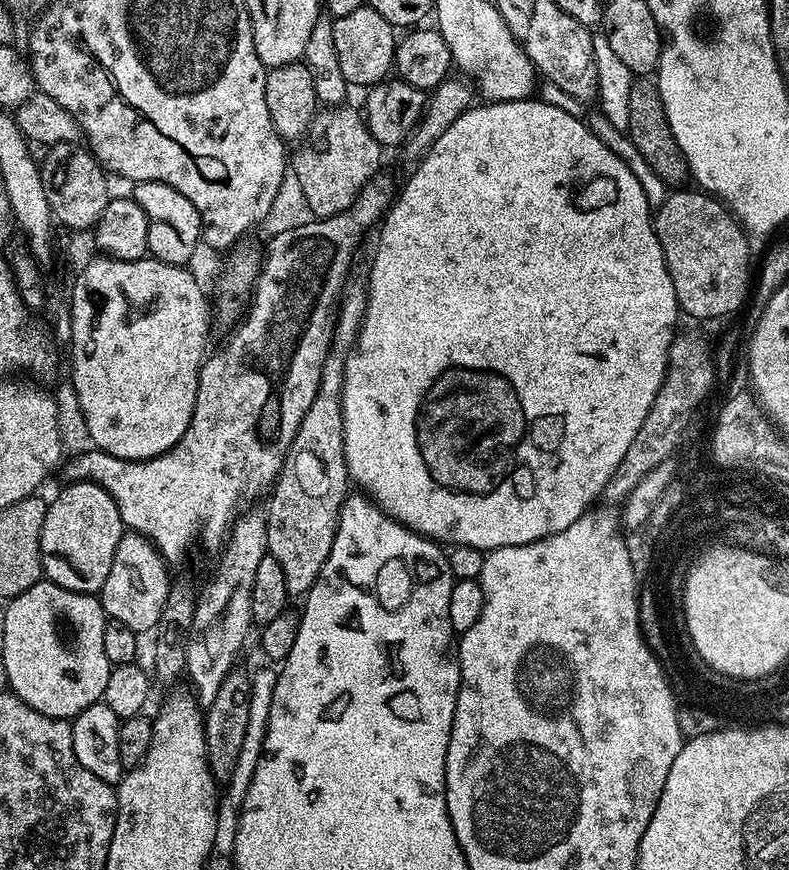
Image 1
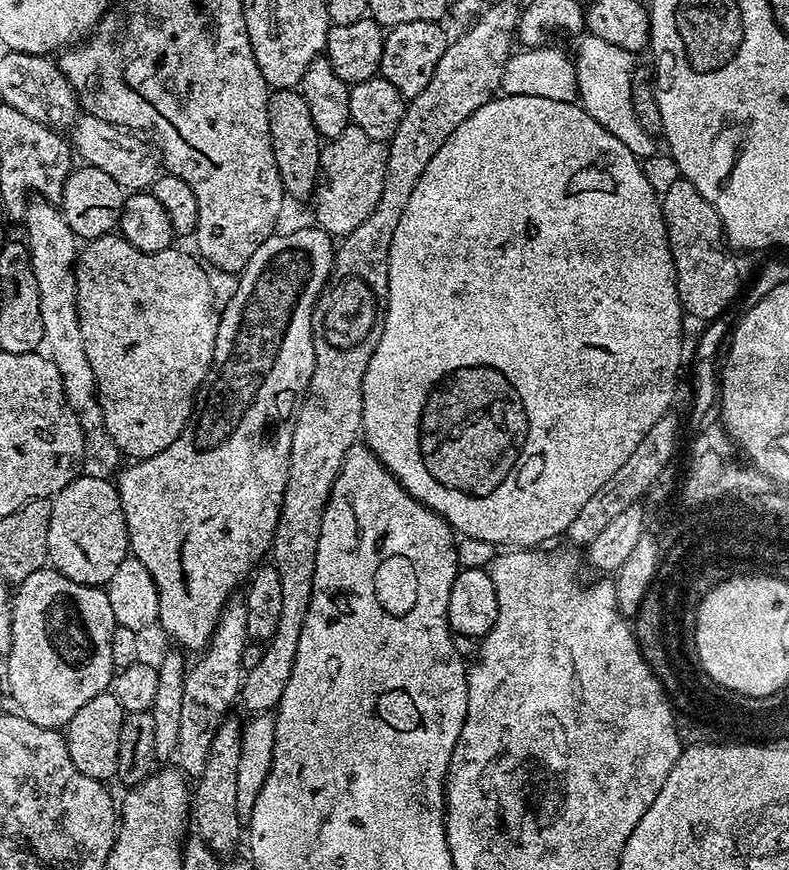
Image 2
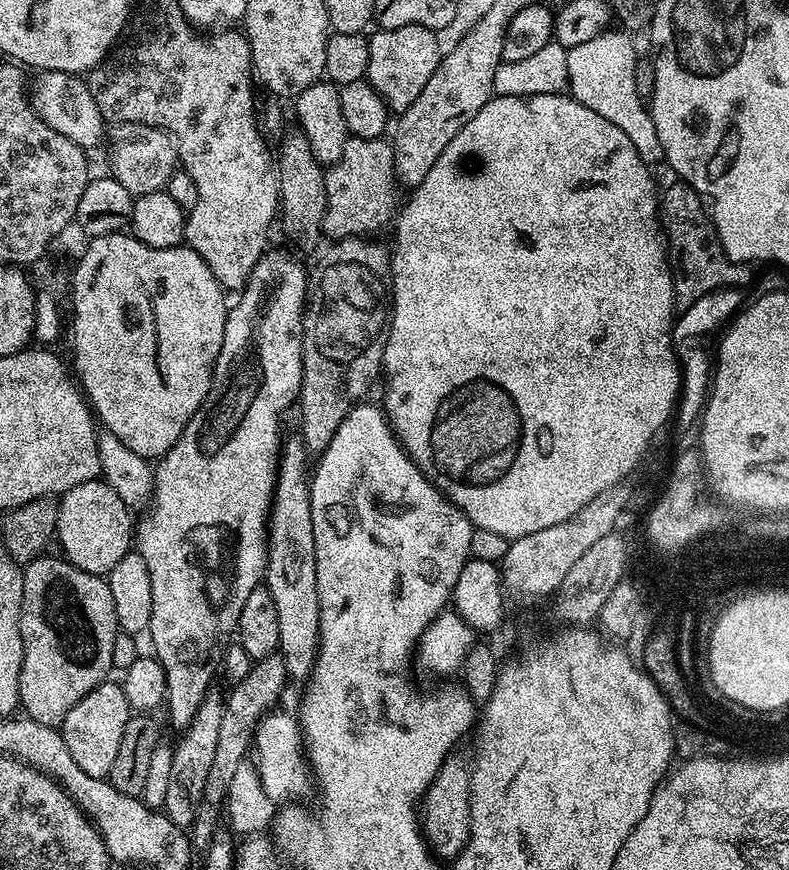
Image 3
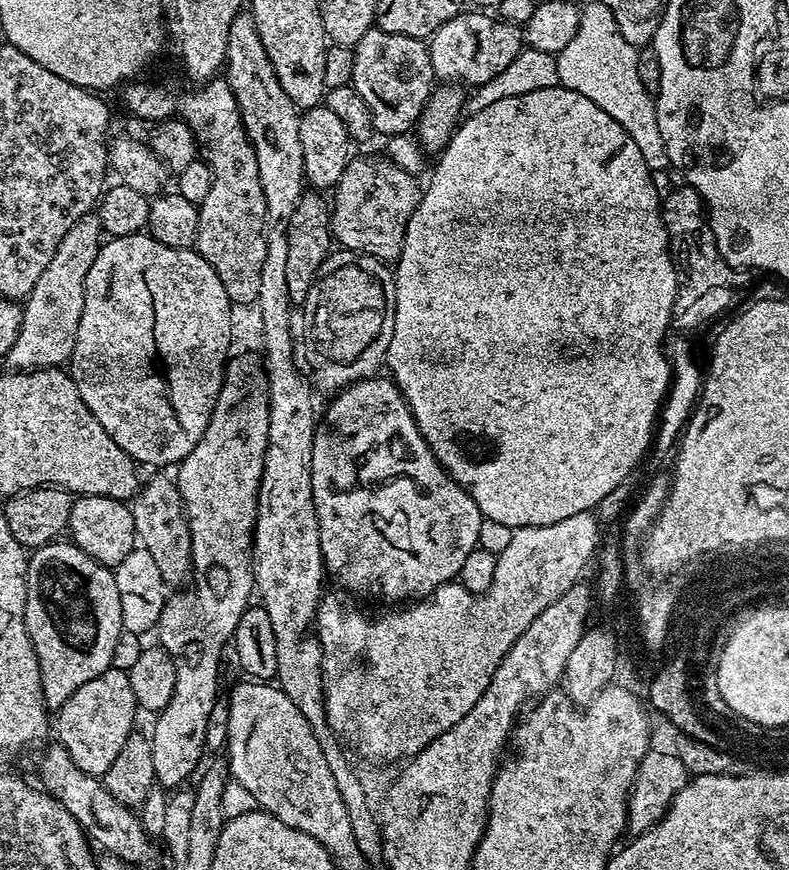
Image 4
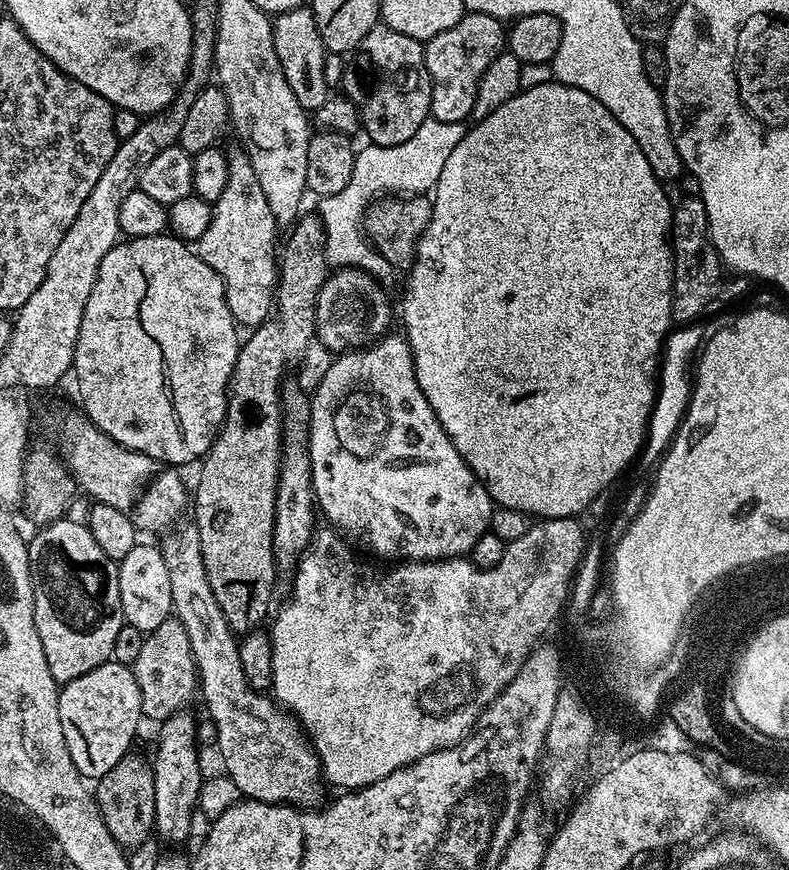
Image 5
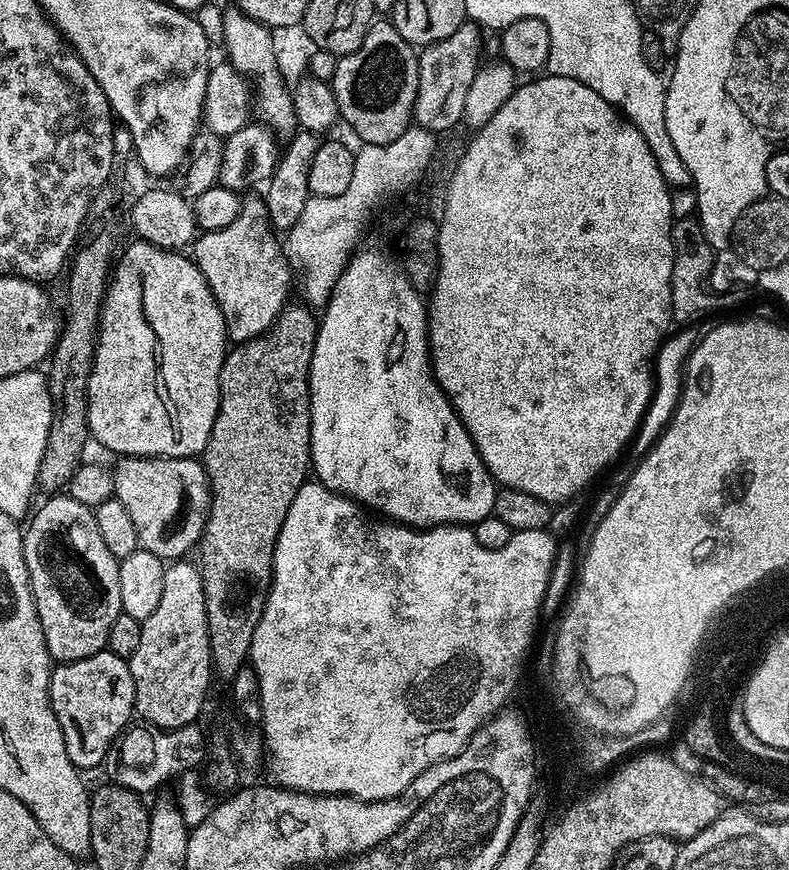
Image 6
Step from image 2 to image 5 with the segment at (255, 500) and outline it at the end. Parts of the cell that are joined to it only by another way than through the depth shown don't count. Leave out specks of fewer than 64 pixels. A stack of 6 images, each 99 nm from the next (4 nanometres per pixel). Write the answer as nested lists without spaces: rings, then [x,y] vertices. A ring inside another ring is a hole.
[[[191,711],[175,712],[169,720],[163,721],[159,725],[160,741],[156,744],[156,757],[151,757],[152,773],[154,774],[154,832],[158,837],[161,836],[168,846],[180,846],[180,843],[186,841],[192,834],[192,821],[198,812],[200,802],[200,785],[202,775],[200,776],[200,756],[198,743],[196,740],[197,717],[191,716]]]

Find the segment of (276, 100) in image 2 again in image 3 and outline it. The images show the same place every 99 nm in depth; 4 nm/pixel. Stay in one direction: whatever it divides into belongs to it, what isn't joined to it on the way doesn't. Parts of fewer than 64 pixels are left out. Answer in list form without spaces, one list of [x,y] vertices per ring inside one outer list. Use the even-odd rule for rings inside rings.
[[[285,131],[278,152],[278,175],[280,177],[280,207],[278,224],[284,227],[291,247],[312,248],[324,236],[324,219],[328,213],[326,202],[326,182],[324,181],[325,165],[314,158],[310,142],[306,142],[303,132]]]

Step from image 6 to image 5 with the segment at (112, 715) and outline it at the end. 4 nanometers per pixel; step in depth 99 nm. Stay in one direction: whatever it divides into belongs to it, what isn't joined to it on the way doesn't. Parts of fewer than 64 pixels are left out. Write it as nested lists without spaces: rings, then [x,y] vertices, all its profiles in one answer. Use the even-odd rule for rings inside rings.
[[[109,662],[60,688],[58,718],[62,718],[66,750],[70,750],[70,758],[74,758],[74,766],[85,781],[101,780],[106,770],[118,766],[122,757],[129,755],[131,748],[128,747],[140,728],[143,716],[142,694],[129,665]]]

